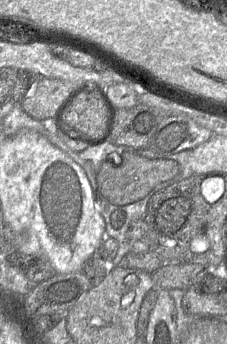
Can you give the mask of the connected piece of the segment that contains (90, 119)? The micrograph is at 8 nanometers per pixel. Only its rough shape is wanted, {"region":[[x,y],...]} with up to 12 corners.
{"region":[[95,91],[74,96],[63,129],[87,140],[102,136],[107,106]]}

